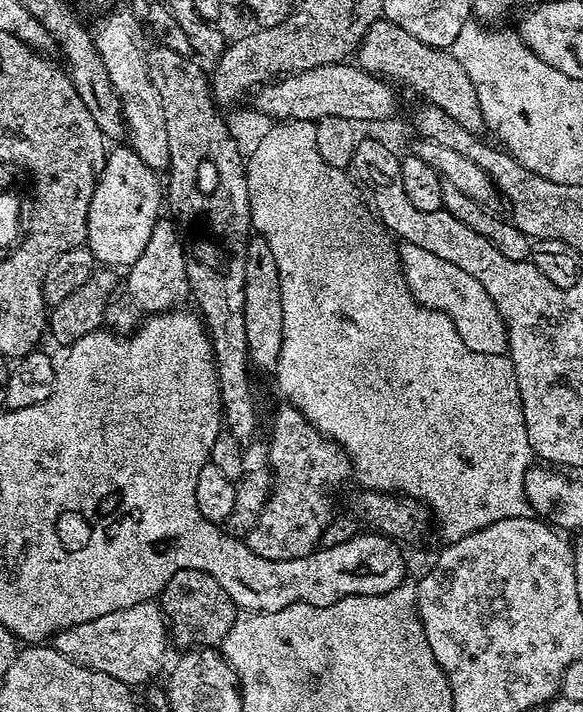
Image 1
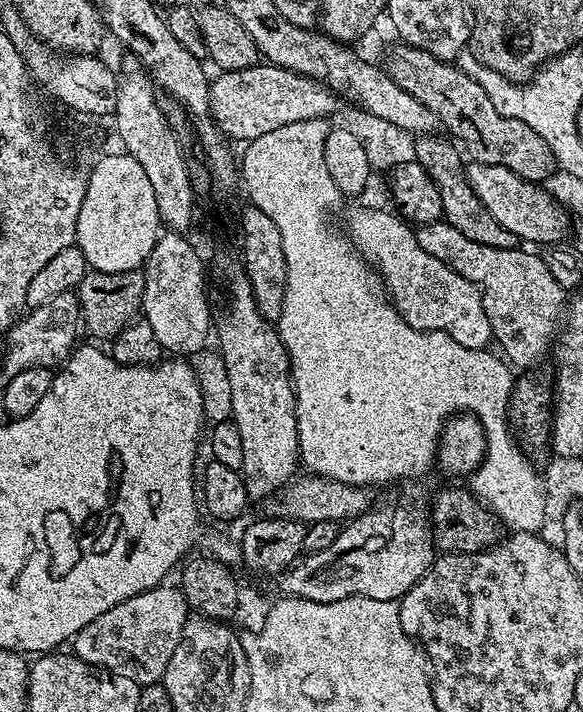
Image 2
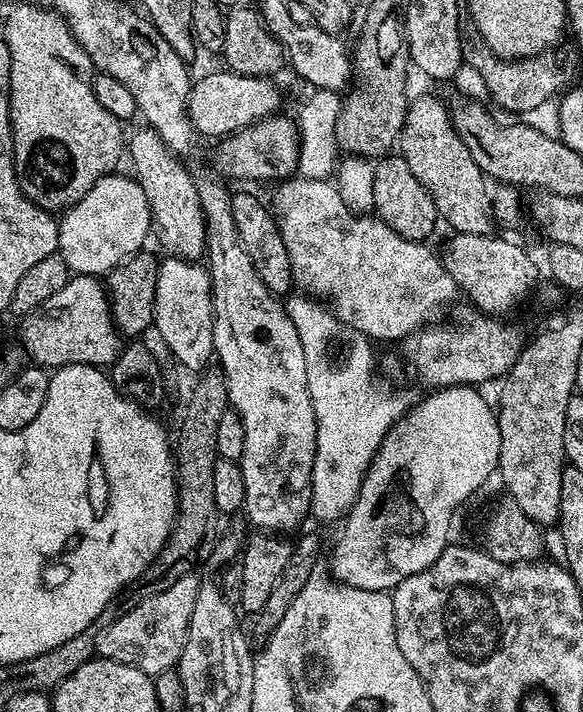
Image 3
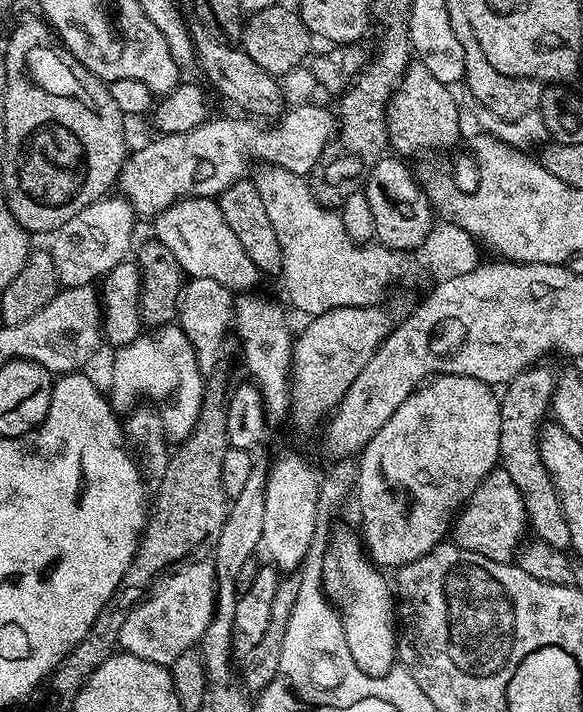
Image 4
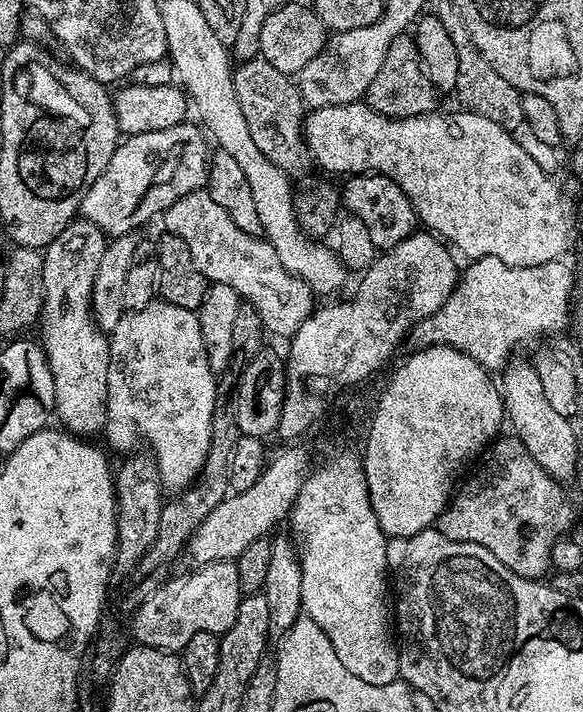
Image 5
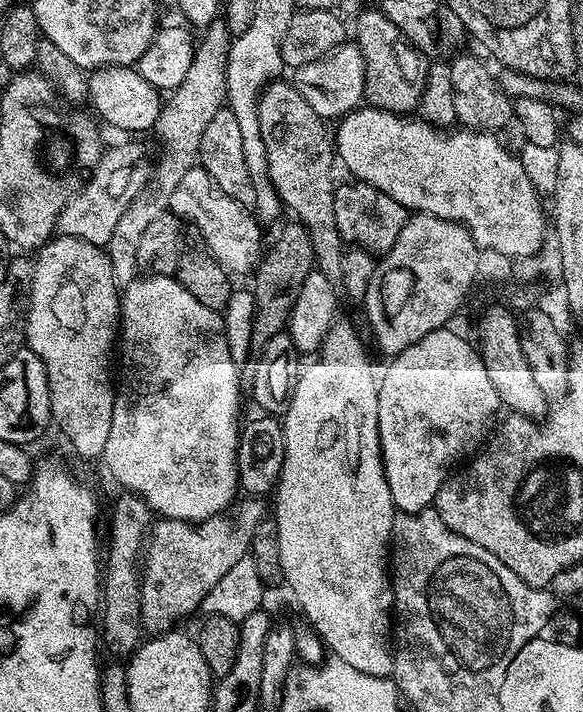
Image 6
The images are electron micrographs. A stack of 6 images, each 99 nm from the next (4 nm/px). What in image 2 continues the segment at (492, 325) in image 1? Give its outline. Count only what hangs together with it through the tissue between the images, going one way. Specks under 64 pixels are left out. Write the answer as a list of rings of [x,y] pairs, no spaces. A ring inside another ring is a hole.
[[[368,208],[348,216],[346,235],[361,256],[374,266],[386,285],[387,295],[404,321],[418,330],[450,334],[467,348],[487,349],[493,343],[490,318],[482,306],[480,289],[450,266],[438,262],[418,246],[413,225],[384,208]]]

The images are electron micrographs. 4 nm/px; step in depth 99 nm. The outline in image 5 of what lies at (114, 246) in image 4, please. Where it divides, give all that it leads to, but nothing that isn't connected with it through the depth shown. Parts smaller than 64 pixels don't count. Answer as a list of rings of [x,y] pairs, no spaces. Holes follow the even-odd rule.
[[[77,218],[66,230],[62,230],[62,234],[58,234],[58,238],[54,238],[52,244],[43,249],[44,310],[38,321],[38,332],[44,335],[42,347],[54,378],[55,415],[58,420],[60,416],[59,423],[67,431],[81,438],[96,438],[96,435],[99,437],[108,417],[108,336],[101,332],[92,316],[94,278],[98,274],[98,266],[102,266],[105,243],[106,237],[98,226],[83,218]]]

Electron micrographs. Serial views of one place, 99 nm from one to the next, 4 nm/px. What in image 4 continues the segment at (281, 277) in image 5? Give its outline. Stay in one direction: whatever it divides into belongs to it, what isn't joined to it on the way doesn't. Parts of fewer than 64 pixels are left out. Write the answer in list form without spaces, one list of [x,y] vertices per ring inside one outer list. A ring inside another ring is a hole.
[[[189,196],[187,200],[178,200],[166,210],[162,210],[154,218],[156,224],[155,239],[160,240],[178,258],[178,266],[185,277],[214,278],[214,282],[222,282],[222,286],[232,289],[233,293],[244,294],[262,280],[262,273],[250,260],[250,254],[242,250],[242,242],[238,242],[234,230],[226,226],[226,218],[222,218],[222,210],[215,199],[206,196]]]

